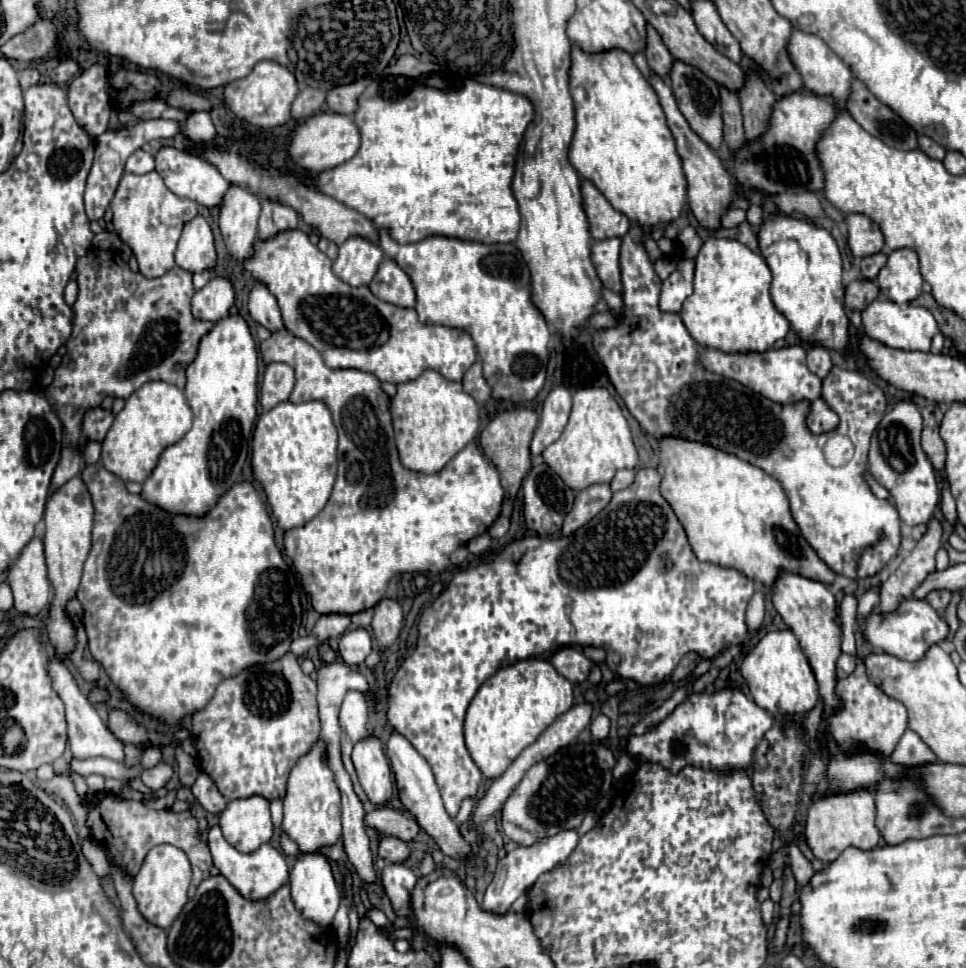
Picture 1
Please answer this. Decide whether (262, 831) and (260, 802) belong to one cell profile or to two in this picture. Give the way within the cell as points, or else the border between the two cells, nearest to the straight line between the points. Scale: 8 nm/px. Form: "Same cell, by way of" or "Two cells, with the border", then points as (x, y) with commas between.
Same cell, by way of (260, 817)

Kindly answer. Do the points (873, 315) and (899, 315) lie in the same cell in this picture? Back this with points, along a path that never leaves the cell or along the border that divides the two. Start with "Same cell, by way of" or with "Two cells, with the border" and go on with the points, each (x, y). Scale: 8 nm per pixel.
Same cell, by way of (872, 309)

